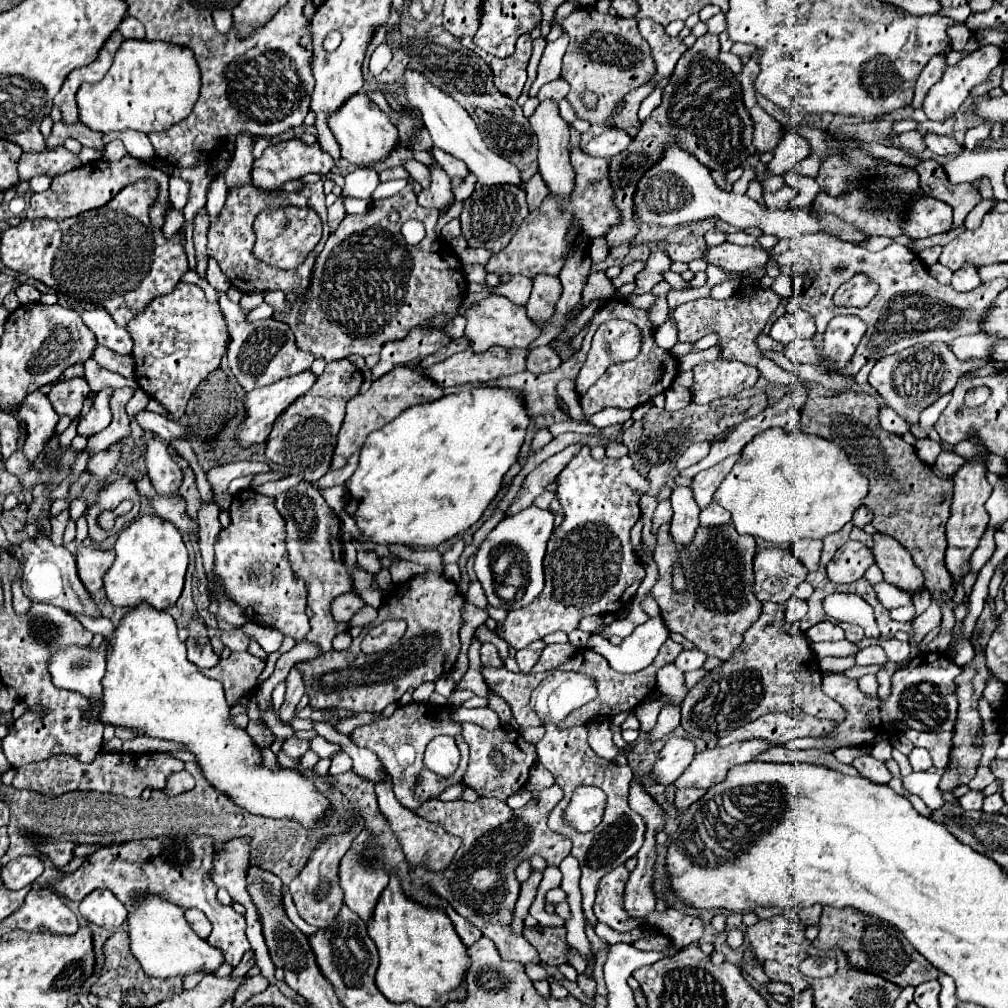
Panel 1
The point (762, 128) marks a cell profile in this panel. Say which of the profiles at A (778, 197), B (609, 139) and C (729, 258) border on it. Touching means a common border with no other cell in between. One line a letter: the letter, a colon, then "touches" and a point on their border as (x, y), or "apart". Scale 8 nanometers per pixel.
A: apart
B: apart
C: apart

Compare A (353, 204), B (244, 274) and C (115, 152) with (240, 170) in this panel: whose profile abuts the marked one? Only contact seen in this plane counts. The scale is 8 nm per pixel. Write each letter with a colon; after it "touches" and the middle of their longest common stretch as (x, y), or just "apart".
A: apart
B: touches (239, 184)
C: apart

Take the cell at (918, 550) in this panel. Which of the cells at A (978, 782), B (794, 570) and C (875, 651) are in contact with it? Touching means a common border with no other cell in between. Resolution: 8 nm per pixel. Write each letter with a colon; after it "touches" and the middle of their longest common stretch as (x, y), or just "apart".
A: apart
B: apart
C: apart

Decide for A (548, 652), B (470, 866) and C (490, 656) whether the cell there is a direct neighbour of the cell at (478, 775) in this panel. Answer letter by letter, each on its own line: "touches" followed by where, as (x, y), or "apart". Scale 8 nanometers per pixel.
A: apart
B: touches (494, 797)
C: apart

